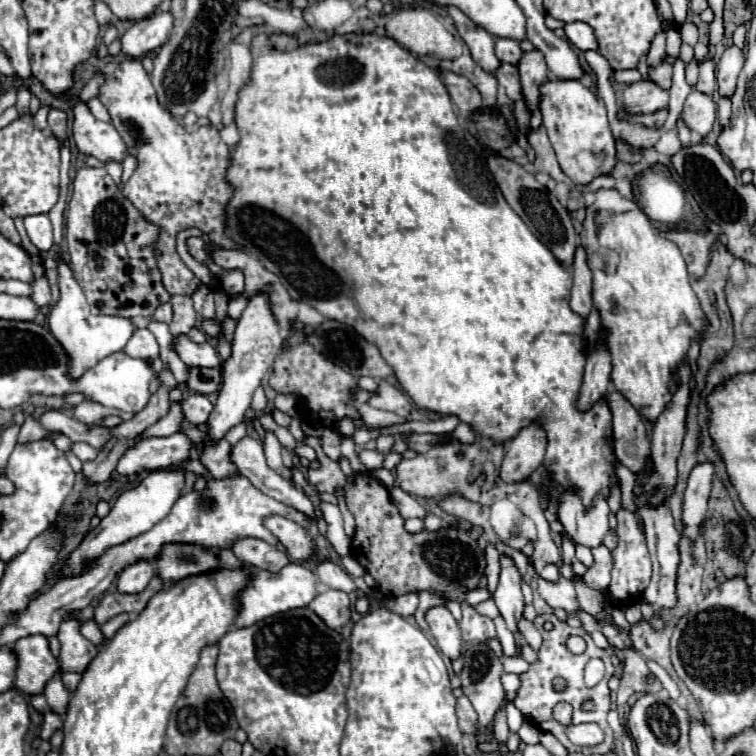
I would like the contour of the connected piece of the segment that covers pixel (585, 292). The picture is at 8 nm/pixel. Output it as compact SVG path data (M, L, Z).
M579 246L575 252L571 272L573 272L573 288L571 288L571 302L569 302L571 310L587 318L587 314L593 308L593 300L591 300L591 278L593 276L587 266L587 254L583 246Z

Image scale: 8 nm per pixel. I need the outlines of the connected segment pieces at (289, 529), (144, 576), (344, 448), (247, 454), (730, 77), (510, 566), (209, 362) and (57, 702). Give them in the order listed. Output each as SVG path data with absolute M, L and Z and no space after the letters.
M267 516L263 520L263 526L271 530L273 536L279 538L279 542L285 546L285 550L289 552L293 560L307 560L307 558L317 556L313 540L297 522L283 516Z
M135 562L135 566L127 566L117 576L117 590L123 594L143 592L153 576L155 576L155 564L153 562Z
M349 438L341 440L341 454L343 454L343 458L349 460L349 464L351 464L351 468L353 468L355 474L367 472L367 468L365 468L365 466L359 462L359 458L357 458L357 452L355 452L355 444L353 444L353 440L349 440Z
M249 436L239 440L233 446L231 460L239 466L239 472L245 478L249 478L251 484L257 486L261 492L265 492L267 496L271 496L271 498L307 514L307 516L311 516L313 520L317 520L311 500L267 466L263 446L257 440L253 440Z
M731 46L725 50L725 54L721 56L719 64L717 64L717 82L719 82L719 96L723 98L731 98L731 94L735 92L735 84L737 84L737 76L743 68L743 50L739 50L737 46Z
M501 556L501 578L493 594L493 600L511 632L517 632L517 620L523 616L523 594L521 594L521 574L517 572L511 558Z
M181 334L181 336L175 338L175 350L187 366L215 366L215 368L221 368L221 360L219 360L215 348L209 342L195 344L195 342L189 340L187 334Z
M57 674L55 678L51 678L51 682L45 686L45 696L49 702L49 708L59 714L65 716L67 712L67 704L69 704L69 692L61 682L61 674Z

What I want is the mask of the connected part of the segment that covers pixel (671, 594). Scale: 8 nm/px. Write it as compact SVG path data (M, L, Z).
M635 498L635 504L637 504L637 512L645 524L647 546L649 546L649 554L651 554L651 562L653 562L653 578L651 578L651 584L647 586L647 590L643 592L643 602L653 612L659 608L671 608L677 602L675 580L677 580L677 566L679 566L679 550L677 550L679 532L673 526L673 518L671 518L671 512L667 510L667 506L663 506L663 510L643 510L643 506L639 506L639 498Z

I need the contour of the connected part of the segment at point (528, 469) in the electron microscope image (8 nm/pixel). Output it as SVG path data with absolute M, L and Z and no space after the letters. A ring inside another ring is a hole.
M529 424L523 428L505 452L501 464L501 480L503 482L521 482L527 480L533 470L537 470L543 462L547 448L545 430L539 424Z

